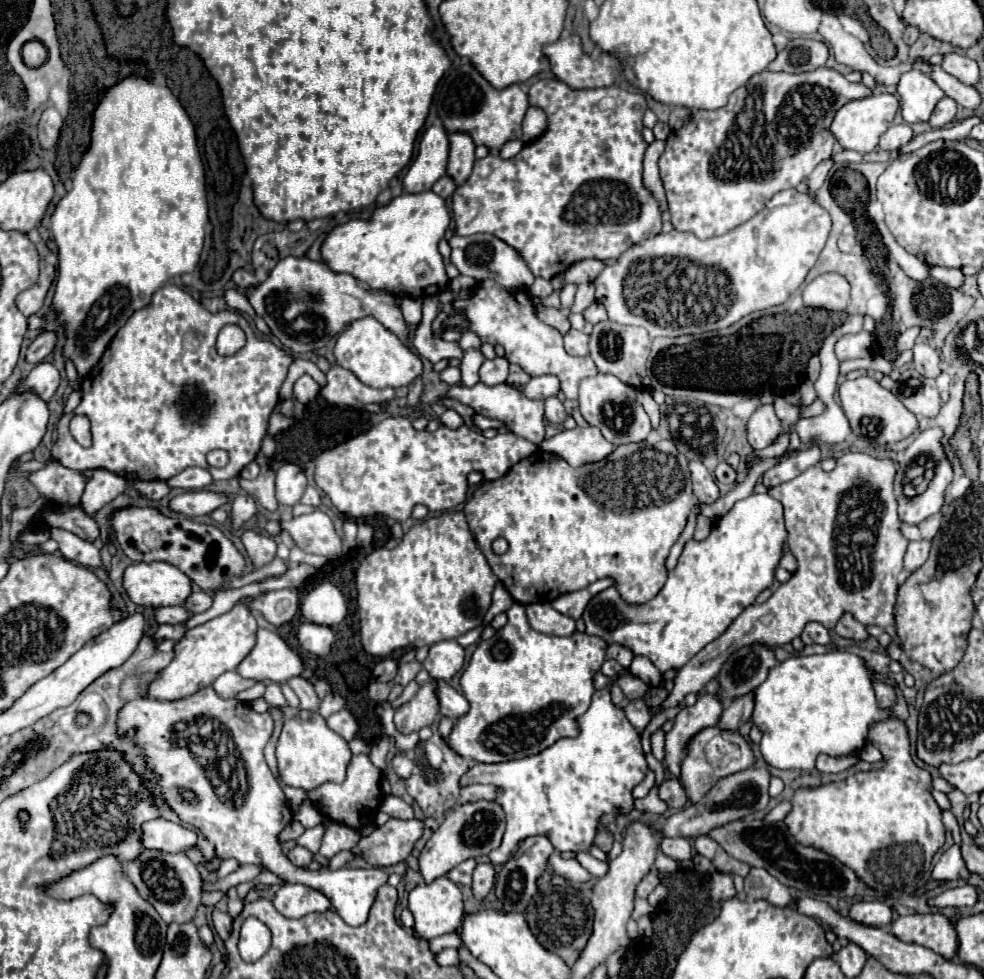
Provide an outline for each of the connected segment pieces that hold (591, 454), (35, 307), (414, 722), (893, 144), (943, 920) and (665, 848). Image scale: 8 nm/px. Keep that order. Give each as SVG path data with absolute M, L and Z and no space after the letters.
M576 426L572 430L562 430L556 436L542 440L538 448L564 458L574 468L588 462L598 462L614 450L614 446L604 440L600 430L592 426Z
M38 280L32 288L28 288L26 292L22 292L16 300L18 304L18 310L24 314L24 316L32 316L36 314L42 306L44 306L44 298L48 294L52 286L52 280Z
M426 682L418 694L406 702L394 714L394 724L402 734L420 730L422 726L432 726L438 714L438 700L436 700L436 682Z
M900 124L900 126L890 126L882 136L880 136L880 148L886 150L886 152L894 152L898 150L900 146L908 144L912 140L914 132L908 124Z
M942 912L900 916L892 924L892 934L904 942L916 942L924 948L930 948L946 960L954 960L958 938L954 924Z
M662 838L660 850L674 860L690 860L692 858L692 848L686 838Z

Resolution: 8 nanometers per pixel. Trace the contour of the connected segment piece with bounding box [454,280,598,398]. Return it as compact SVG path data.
M482 280L474 288L472 296L468 300L456 302L454 308L464 310L470 322L470 330L474 330L482 342L504 346L510 364L522 366L530 376L556 374L560 378L562 392L566 394L566 398L578 398L580 380L598 374L590 356L572 356L564 350L562 334L536 318L534 304L522 290L508 292L494 280Z

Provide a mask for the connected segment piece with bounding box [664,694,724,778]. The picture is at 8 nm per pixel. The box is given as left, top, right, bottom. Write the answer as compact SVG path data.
M698 694L694 706L686 706L674 718L674 728L666 734L666 760L670 774L680 778L680 762L684 758L684 748L688 740L706 726L718 724L724 710L720 694Z

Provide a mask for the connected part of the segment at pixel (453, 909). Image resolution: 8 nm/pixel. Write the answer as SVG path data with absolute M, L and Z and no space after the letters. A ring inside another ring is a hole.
M436 878L434 882L426 884L418 884L412 892L410 892L410 900L408 900L408 908L414 914L414 930L418 932L418 936L432 940L436 936L444 936L448 932L454 932L460 928L462 920L464 920L464 902L462 902L462 894L458 890L458 886L454 882L450 882L448 878Z

